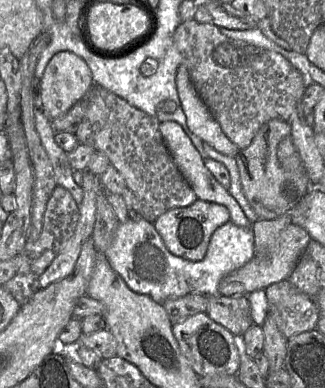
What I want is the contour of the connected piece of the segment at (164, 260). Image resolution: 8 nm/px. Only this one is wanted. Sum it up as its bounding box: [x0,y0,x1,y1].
[104,218,254,304]

